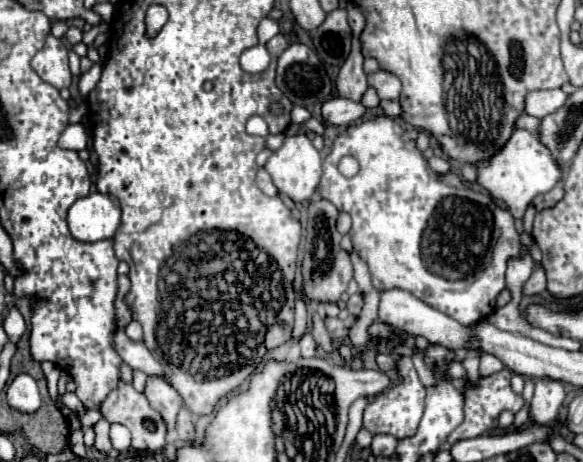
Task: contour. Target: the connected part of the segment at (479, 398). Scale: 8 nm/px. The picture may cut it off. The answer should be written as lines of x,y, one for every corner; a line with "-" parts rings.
500,370
488,378
480,378
480,384
478,386
470,386
468,384
468,390
464,394
464,400
466,400
466,406
464,406
464,416
466,420
450,434
448,442
454,444
454,442
460,442
460,440
466,440
466,438
476,438
476,436
482,436
486,434
494,420
498,420
498,414
502,410
510,410
510,412
518,412
522,406
524,406
524,400
520,394
514,394
512,388
510,388
510,376
512,372
510,370

